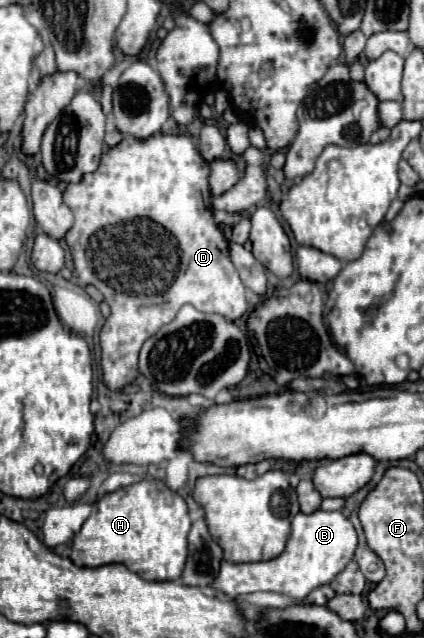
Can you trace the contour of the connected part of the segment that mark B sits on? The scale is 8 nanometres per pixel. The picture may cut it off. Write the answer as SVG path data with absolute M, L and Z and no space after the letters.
M318 509L312 515L298 513L292 519L292 533L280 557L260 563L242 563L242 565L222 561L220 573L212 583L212 587L224 591L232 599L254 591L274 591L294 599L304 599L316 587L330 583L354 559L356 547L358 547L356 529L344 517L342 511Z

